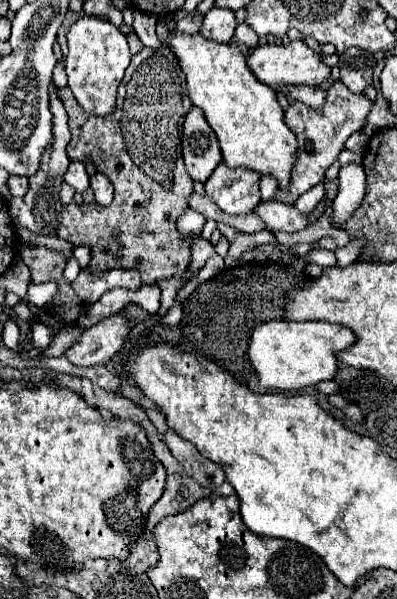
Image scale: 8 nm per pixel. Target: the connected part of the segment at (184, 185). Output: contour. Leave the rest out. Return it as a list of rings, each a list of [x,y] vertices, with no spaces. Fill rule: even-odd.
[[[168,45],[158,49],[144,47],[140,53],[132,57],[130,67],[126,69],[124,81],[120,83],[118,91],[118,105],[116,111],[104,117],[96,117],[82,109],[74,95],[66,87],[58,87],[60,101],[64,101],[64,109],[68,113],[68,125],[72,139],[68,143],[68,157],[70,159],[90,159],[94,167],[108,175],[114,185],[114,201],[108,207],[86,207],[70,205],[62,207],[62,223],[58,227],[58,235],[72,245],[84,245],[90,251],[92,259],[88,269],[94,275],[106,273],[108,269],[138,269],[142,275],[144,285],[154,285],[160,279],[168,279],[186,271],[190,261],[190,241],[180,239],[176,231],[176,219],[188,209],[188,195],[192,193],[192,179],[182,163],[180,151],[180,135],[182,123],[188,111],[192,109],[192,101],[186,93],[186,81],[182,79],[182,69],[176,61],[176,55]]]

